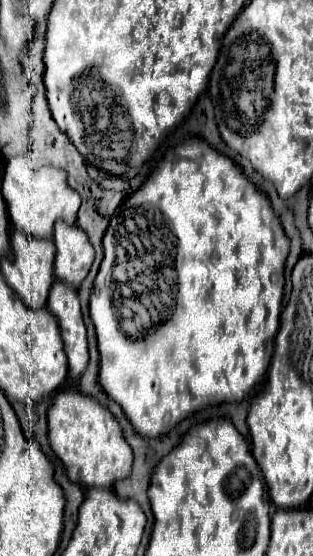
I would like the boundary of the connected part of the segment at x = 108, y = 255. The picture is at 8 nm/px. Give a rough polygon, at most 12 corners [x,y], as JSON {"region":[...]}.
{"region":[[202,139],[118,207],[90,297],[140,437],[262,385],[288,237]]}

